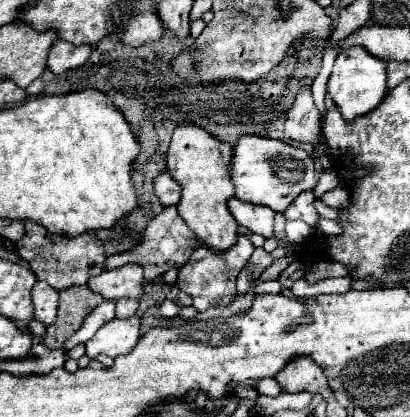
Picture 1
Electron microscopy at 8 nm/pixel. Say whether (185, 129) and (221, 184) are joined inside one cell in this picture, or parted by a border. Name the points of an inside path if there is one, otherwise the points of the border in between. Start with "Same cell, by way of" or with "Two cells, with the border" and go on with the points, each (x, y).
Same cell, by way of (211, 166)

